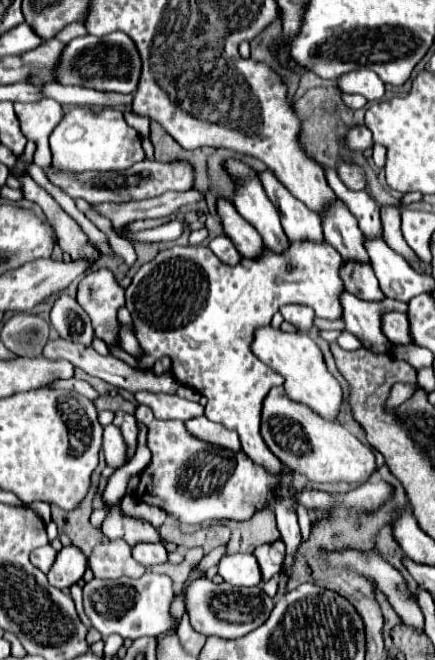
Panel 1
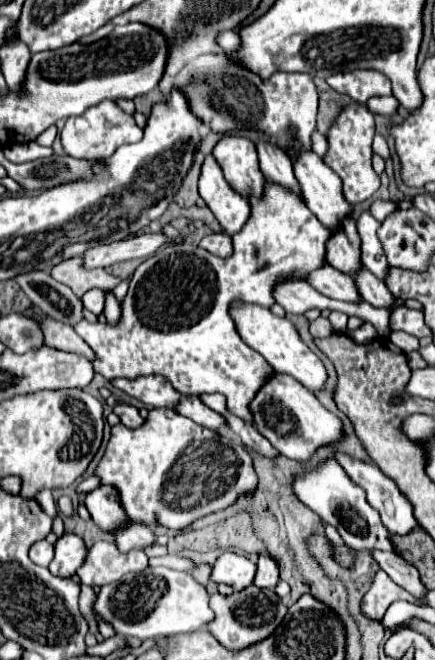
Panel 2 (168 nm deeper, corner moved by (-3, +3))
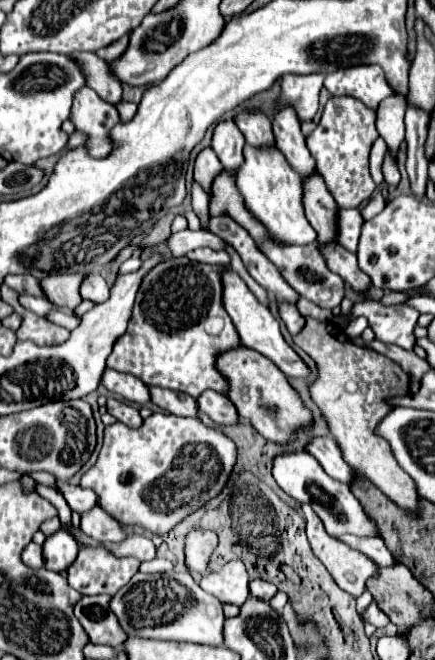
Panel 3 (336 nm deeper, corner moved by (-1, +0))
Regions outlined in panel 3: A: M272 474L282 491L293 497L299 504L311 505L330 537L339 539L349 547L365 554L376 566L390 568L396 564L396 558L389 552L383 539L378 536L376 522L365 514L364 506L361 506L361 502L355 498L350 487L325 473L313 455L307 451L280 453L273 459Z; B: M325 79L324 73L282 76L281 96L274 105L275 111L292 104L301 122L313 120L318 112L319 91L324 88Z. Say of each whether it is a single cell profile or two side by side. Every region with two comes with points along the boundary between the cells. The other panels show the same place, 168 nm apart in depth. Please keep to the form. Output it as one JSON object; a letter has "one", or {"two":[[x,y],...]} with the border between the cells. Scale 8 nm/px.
{"A":{"two":[[377,536],[344,533],[335,537]]},"B":"one"}

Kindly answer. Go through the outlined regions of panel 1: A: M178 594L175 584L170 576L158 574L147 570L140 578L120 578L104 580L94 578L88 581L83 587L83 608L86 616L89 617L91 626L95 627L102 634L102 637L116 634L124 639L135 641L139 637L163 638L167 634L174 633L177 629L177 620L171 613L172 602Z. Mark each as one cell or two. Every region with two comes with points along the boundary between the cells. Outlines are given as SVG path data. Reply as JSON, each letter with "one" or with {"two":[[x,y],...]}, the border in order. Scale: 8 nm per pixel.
{"A":"one"}

